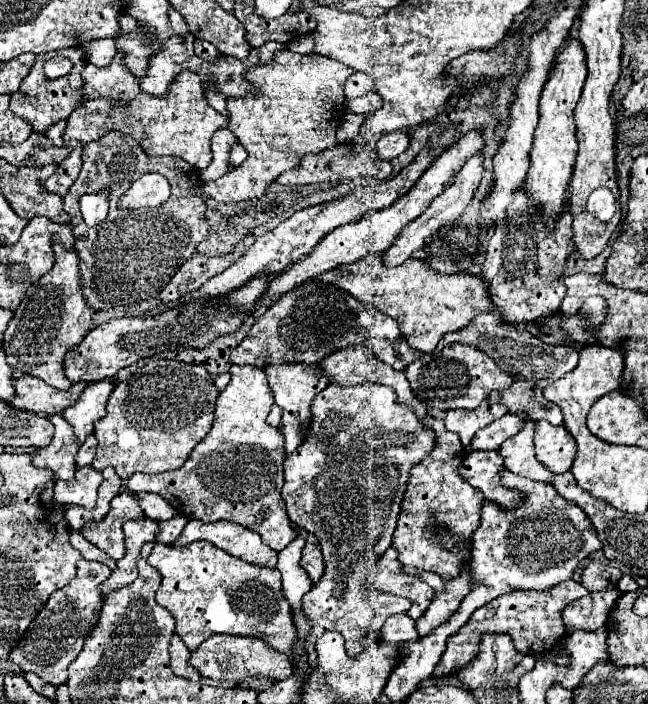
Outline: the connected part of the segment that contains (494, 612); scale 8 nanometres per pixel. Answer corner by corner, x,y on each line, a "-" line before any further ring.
564,580
564,584
556,584
556,588
550,588
548,592
508,592
504,596
498,596
496,600
488,602
484,608
478,608
472,614
472,620
468,620
468,624
464,624
464,628
460,628
460,632
456,632
452,640
448,640
448,648
440,658
440,664
436,666
436,672
432,674
432,678
450,676
458,672
458,668
464,668
468,662
472,662
472,658
476,658
476,652
480,648
480,638
484,634
508,632
508,636
514,642
514,648
520,654
538,656
540,652
546,652
548,648
552,648
552,644
556,644
566,634
564,622
562,622
562,610
570,602
586,594
588,590
578,582

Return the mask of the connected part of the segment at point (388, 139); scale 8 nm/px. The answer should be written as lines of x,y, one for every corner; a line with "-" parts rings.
392,132
384,134
378,140
378,154
382,160
392,160
398,154
402,154
410,146
410,134
408,132

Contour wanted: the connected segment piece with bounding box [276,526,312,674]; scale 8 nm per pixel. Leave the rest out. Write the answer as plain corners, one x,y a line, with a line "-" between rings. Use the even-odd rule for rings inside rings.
294,526
296,530
296,538
292,540
292,544
288,544
284,550
278,552
278,564
276,568
282,574
282,590
286,600
292,606
292,614
294,614
294,626
296,626
296,642
294,642
294,652
300,656
296,674
304,674
308,672
308,656
304,650
304,640
306,634
310,630
310,622
306,620
306,616
302,614
302,596
312,588
312,580
306,574
306,570
300,566
300,556
302,556
302,548
306,544
306,534
304,528

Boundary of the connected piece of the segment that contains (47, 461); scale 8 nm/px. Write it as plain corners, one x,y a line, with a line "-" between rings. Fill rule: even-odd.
62,414
50,416
50,422
56,428
54,440
52,440
50,448
42,448
42,450
34,452
34,462
38,466
52,468
52,472
56,474
58,480
72,480
74,470
76,470
74,456
76,456
80,444
76,444
72,426
64,420

